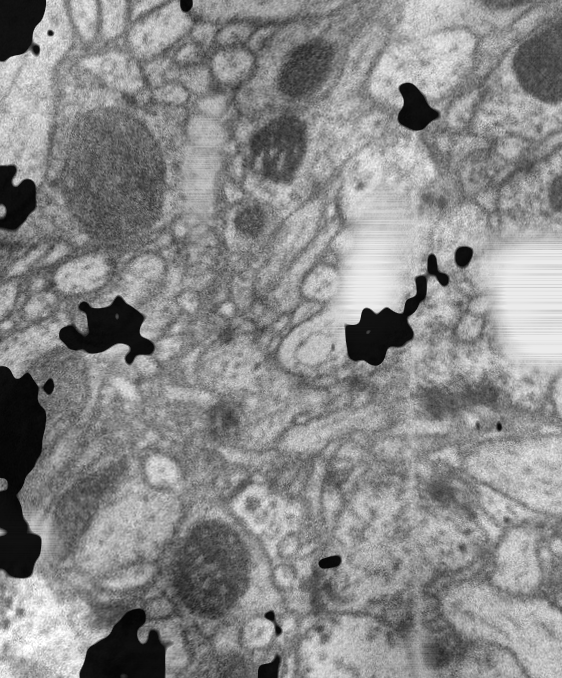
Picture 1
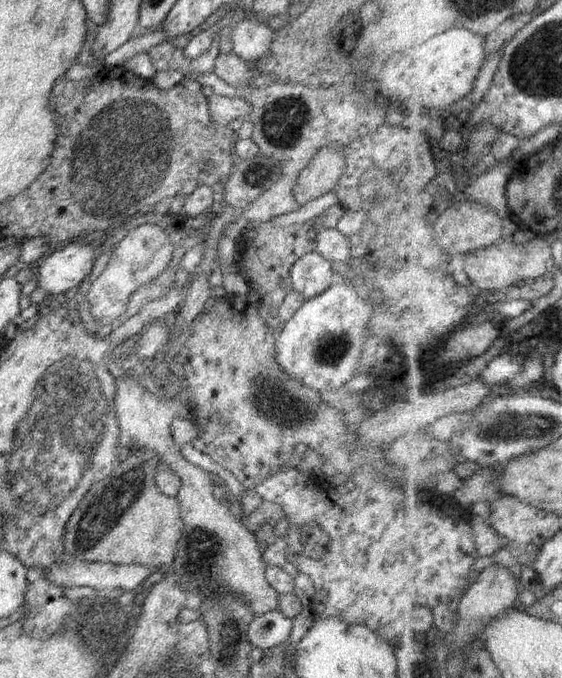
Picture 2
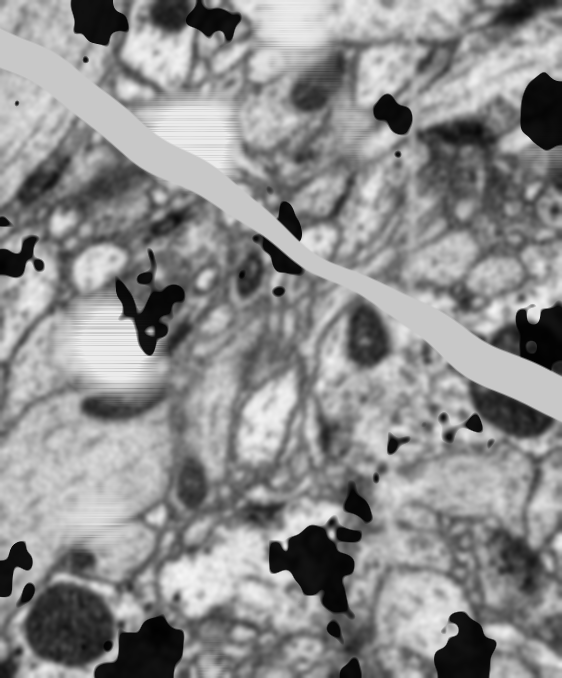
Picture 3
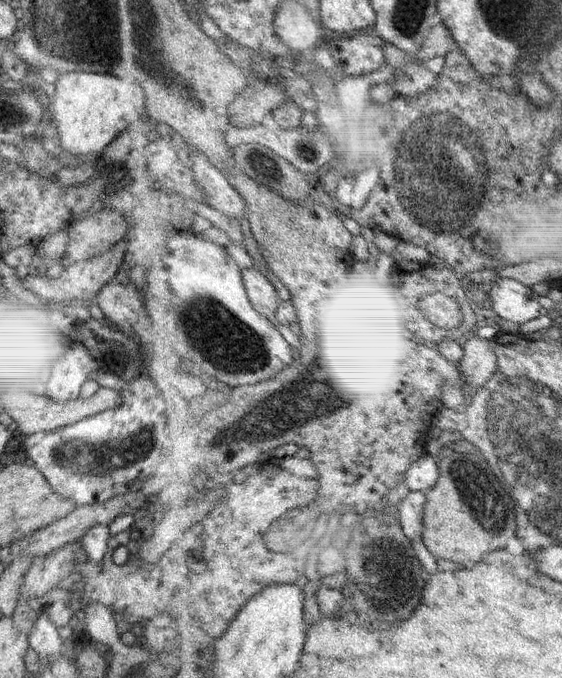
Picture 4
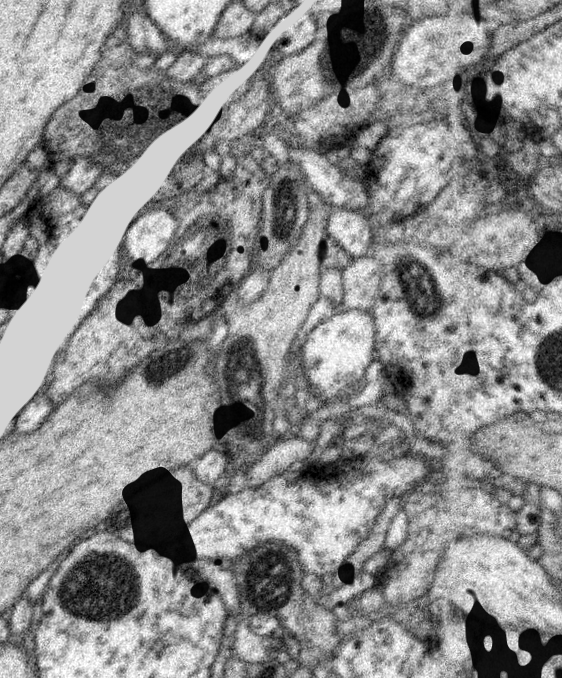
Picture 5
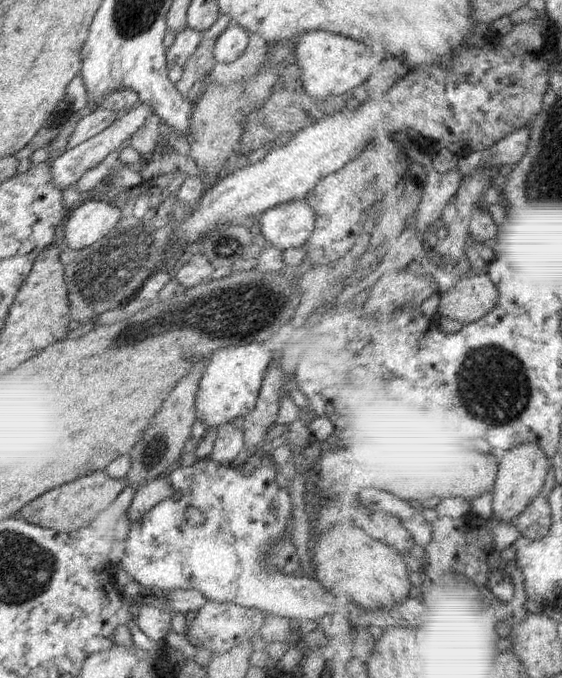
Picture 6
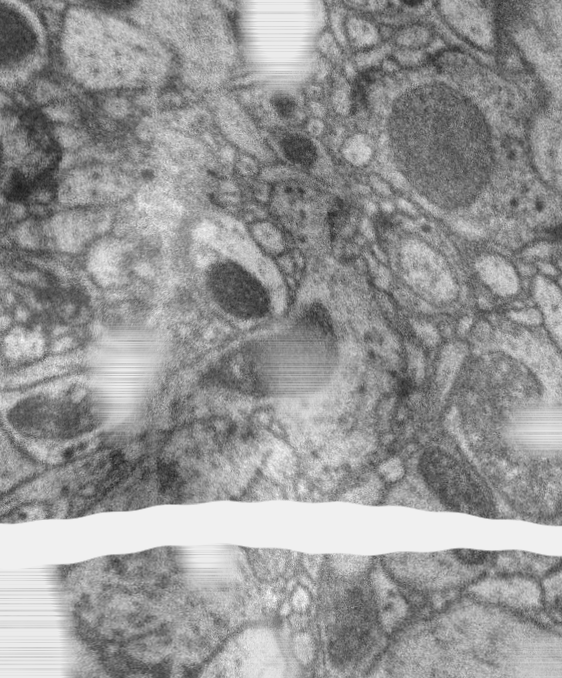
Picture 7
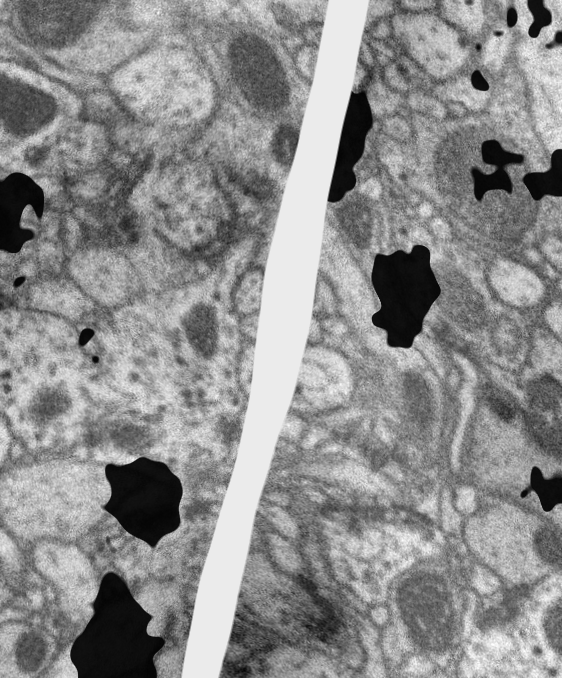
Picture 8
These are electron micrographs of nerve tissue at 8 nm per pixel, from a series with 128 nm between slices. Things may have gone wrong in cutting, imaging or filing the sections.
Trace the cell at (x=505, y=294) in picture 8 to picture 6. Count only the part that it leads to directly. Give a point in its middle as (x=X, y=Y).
(x=89, y=222)

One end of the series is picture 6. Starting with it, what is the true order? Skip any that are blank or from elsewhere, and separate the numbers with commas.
6, 3, 5, 8, 1, 2, 7, 4

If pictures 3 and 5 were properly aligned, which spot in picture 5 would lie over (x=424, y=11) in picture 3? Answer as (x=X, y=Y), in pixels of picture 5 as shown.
(x=466, y=1)

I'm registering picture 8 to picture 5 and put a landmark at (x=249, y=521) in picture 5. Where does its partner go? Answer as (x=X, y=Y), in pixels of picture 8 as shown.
(x=433, y=560)

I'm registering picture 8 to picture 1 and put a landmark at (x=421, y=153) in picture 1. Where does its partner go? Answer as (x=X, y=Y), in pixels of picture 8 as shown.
(x=146, y=178)

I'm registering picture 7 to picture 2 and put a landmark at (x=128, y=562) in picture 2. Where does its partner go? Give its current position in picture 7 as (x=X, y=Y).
(x=436, y=584)

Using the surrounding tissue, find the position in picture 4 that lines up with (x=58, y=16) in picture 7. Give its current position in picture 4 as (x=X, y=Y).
(x=53, y=89)

